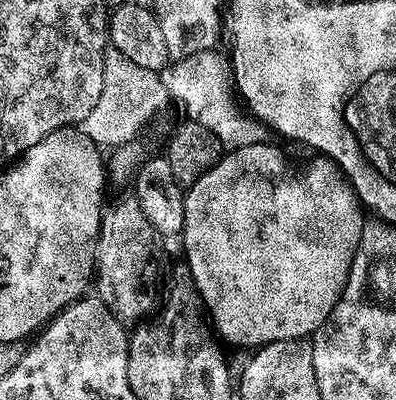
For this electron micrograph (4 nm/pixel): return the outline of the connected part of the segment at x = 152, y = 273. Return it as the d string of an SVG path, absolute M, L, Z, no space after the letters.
M132 194L116 197L114 205L111 208L109 205L105 209L100 235L96 241L96 249L98 248L96 295L104 302L104 306L108 306L108 310L112 310L112 314L118 320L141 321L149 317L159 303L160 288L158 292L158 264L154 261L154 240L156 241L154 227L144 218L144 210L140 210L140 202Z

